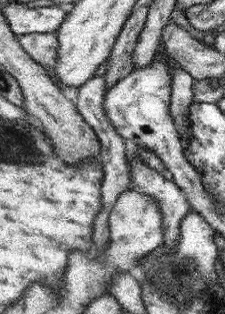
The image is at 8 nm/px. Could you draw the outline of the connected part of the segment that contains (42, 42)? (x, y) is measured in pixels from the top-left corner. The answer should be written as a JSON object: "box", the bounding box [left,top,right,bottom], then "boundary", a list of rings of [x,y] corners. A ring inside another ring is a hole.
{"box":[17,33,58,70],"boundary":[[[28,33],[17,35],[23,48],[42,66],[53,70],[58,58],[57,33]]]}

